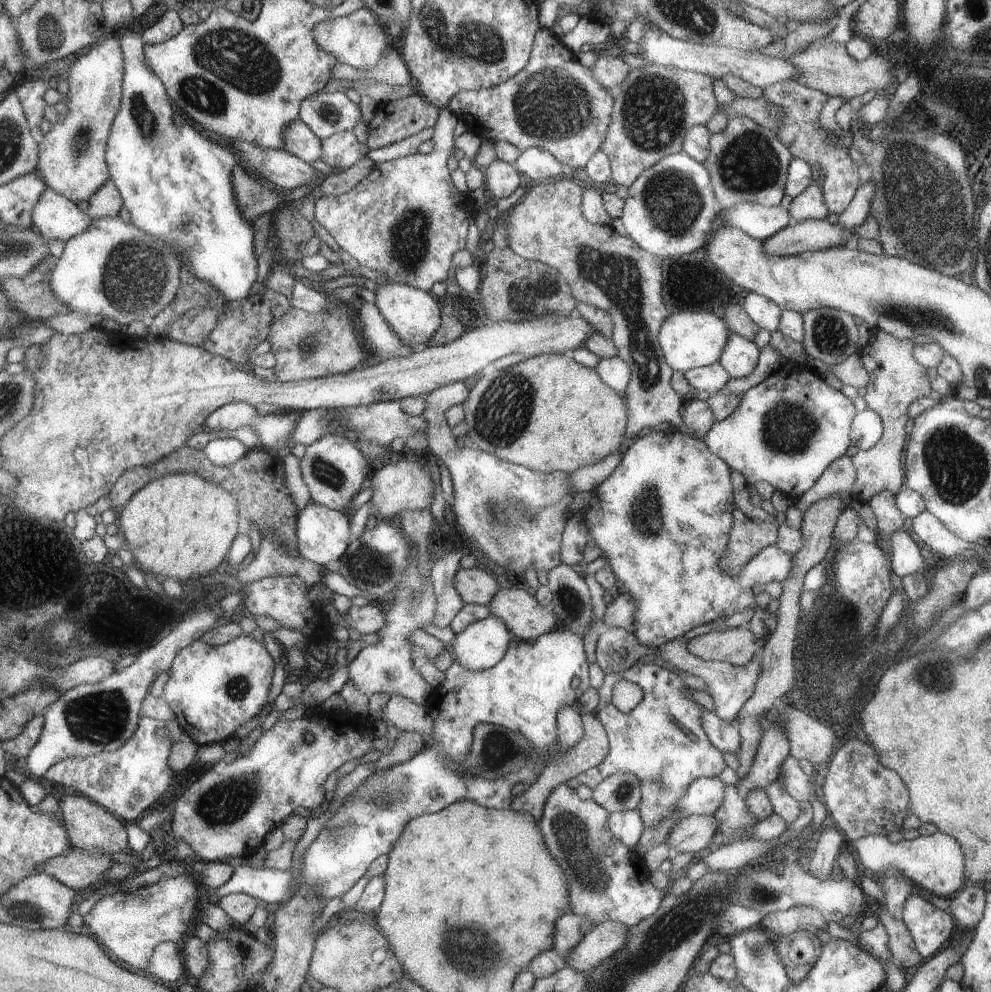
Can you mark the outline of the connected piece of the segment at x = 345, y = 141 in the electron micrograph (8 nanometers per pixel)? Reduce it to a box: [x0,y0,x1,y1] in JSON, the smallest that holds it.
[321,131,370,169]

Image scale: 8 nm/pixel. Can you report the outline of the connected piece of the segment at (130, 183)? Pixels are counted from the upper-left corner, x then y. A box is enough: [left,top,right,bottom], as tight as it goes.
[105,31,256,305]

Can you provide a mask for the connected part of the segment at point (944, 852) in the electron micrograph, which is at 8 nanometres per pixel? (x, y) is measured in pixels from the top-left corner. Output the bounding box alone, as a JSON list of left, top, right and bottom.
[849,831,968,899]

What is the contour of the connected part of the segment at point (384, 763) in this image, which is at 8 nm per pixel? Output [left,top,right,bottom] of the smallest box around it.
[374,732,427,773]

